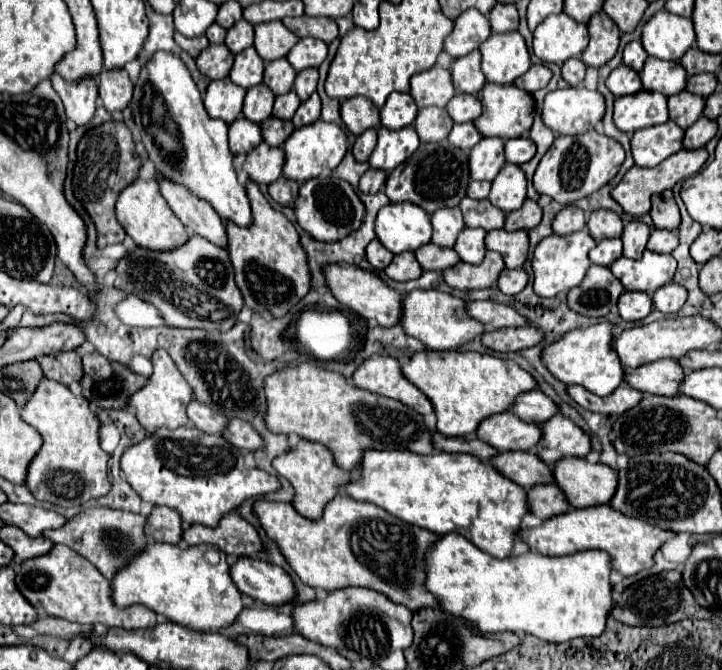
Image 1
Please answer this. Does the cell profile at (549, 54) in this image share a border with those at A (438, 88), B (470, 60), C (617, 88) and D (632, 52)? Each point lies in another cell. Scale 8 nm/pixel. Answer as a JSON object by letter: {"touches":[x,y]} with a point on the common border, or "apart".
{"A":"apart","B":"apart","C":"apart","D":"apart"}

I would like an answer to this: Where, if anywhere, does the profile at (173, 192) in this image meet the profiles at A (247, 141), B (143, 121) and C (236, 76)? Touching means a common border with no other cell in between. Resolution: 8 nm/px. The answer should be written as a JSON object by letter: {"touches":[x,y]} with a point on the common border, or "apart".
{"A":"apart","B":{"touches":[193,194]},"C":"apart"}

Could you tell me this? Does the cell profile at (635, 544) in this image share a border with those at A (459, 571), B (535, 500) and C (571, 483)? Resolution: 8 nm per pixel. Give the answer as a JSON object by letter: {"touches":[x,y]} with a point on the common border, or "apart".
{"A":{"touches":[581,550]},"B":{"touches":[556,514]},"C":{"touches":[589,506]}}

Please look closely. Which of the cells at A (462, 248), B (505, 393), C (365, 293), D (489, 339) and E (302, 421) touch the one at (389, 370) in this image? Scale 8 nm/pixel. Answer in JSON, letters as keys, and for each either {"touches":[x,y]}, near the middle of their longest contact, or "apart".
{"A":"apart","B":{"touches":[417,387]},"C":"apart","D":"apart","E":{"touches":[389,398]}}

